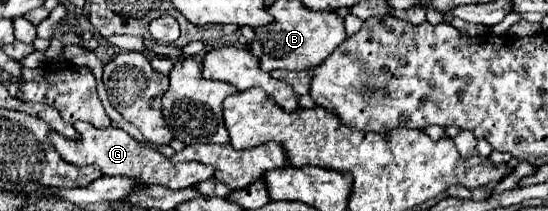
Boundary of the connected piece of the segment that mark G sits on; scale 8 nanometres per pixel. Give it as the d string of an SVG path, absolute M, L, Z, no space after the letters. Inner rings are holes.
M77 122L75 124L77 132L81 134L79 140L69 140L63 138L57 132L49 132L49 142L55 146L55 150L73 166L89 166L95 164L101 168L105 176L127 176L137 180L139 184L161 184L167 188L185 188L193 186L197 182L203 182L213 176L213 166L205 166L201 162L191 162L189 166L185 164L185 178L179 176L179 170L175 164L169 162L169 158L161 156L153 148L147 148L139 144L135 138L131 138L127 132L121 128L95 128L89 122Z

